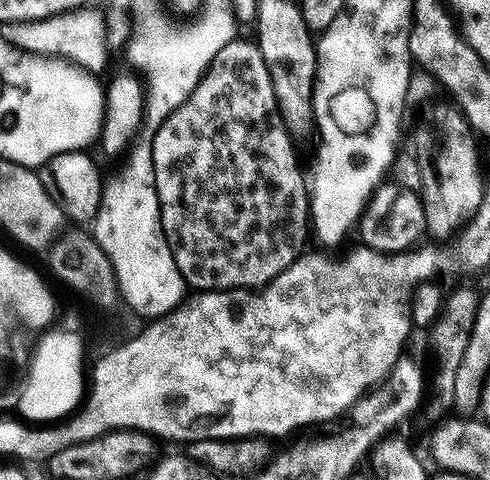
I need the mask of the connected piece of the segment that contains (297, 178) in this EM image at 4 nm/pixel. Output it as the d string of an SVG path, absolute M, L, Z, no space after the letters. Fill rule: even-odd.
M235 38L228 46L224 46L224 50L220 50L220 54L216 54L216 58L212 58L212 62L207 66L206 72L200 78L200 82L192 90L192 94L188 94L188 98L182 103L170 117L154 132L154 141L152 142L152 166L156 174L156 194L158 195L158 205L160 206L160 218L162 219L162 229L166 235L168 246L172 250L172 258L176 258L176 266L180 270L183 281L187 285L190 284L194 290L201 290L203 292L228 292L232 288L249 288L257 290L263 284L269 284L271 280L276 279L284 270L288 270L288 266L292 266L292 262L303 255L306 244L306 232L311 231L312 217L310 215L310 198L308 195L308 180L302 177L302 168L298 165L298 156L294 153L294 144L296 144L295 137L290 135L286 128L285 122L282 120L282 115L278 109L276 102L276 94L272 90L272 78L268 74L268 66L264 62L261 50L258 49L257 43L253 39L242 40L242 38Z

